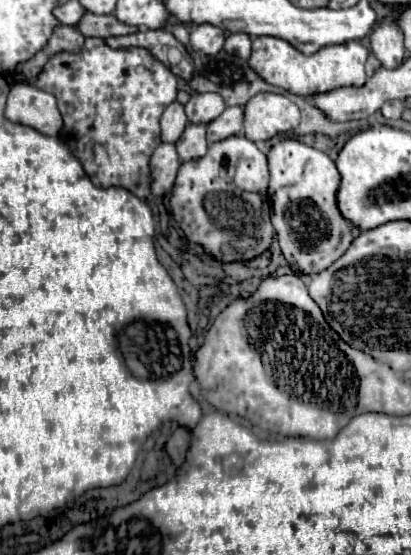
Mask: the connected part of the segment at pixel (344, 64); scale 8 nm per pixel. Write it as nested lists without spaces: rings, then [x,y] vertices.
[[[256,37],[252,41],[252,55],[248,59],[248,65],[266,83],[282,87],[298,97],[312,97],[316,93],[326,93],[340,87],[362,87],[366,83],[366,73],[364,73],[366,59],[368,59],[368,51],[360,41],[328,45],[314,55],[304,55],[284,39]]]

